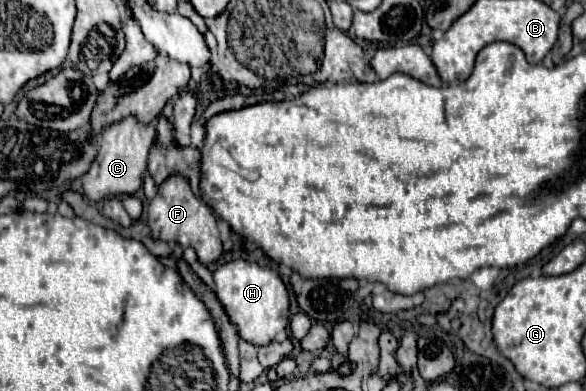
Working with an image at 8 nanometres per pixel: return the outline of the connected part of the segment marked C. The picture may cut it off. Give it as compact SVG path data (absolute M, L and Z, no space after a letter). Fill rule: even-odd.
M166 104L162 112L150 123L140 123L136 117L128 115L120 119L118 123L108 125L102 135L98 135L100 151L96 161L92 163L90 171L82 177L82 187L84 193L90 201L100 201L110 195L132 195L140 189L142 185L142 175L146 171L146 159L148 159L148 149L154 141L156 135L156 125L160 117L171 118L173 111L172 104Z

